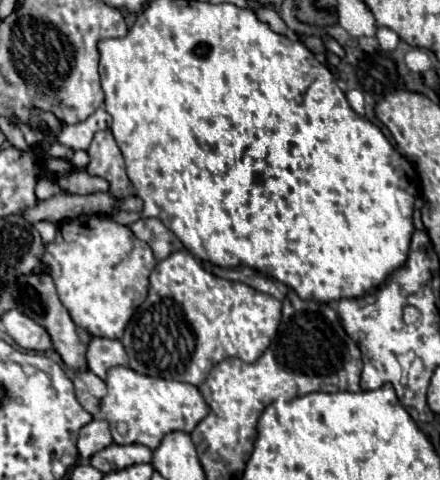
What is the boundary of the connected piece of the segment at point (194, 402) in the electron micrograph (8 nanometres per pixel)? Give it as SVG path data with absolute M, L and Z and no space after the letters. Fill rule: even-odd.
M111 367L107 371L105 385L107 385L107 395L101 399L99 407L105 413L105 419L111 427L113 441L119 445L141 443L145 447L155 449L165 433L169 431L191 433L195 425L209 413L195 385L141 375L131 367Z

